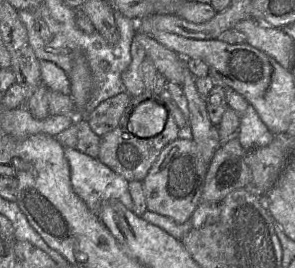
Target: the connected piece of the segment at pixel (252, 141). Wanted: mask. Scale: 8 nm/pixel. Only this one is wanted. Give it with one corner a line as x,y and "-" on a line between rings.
249,104
241,116
240,126
236,136
242,147
246,151
249,151
254,148
269,145
273,141
275,134
268,129
255,108

